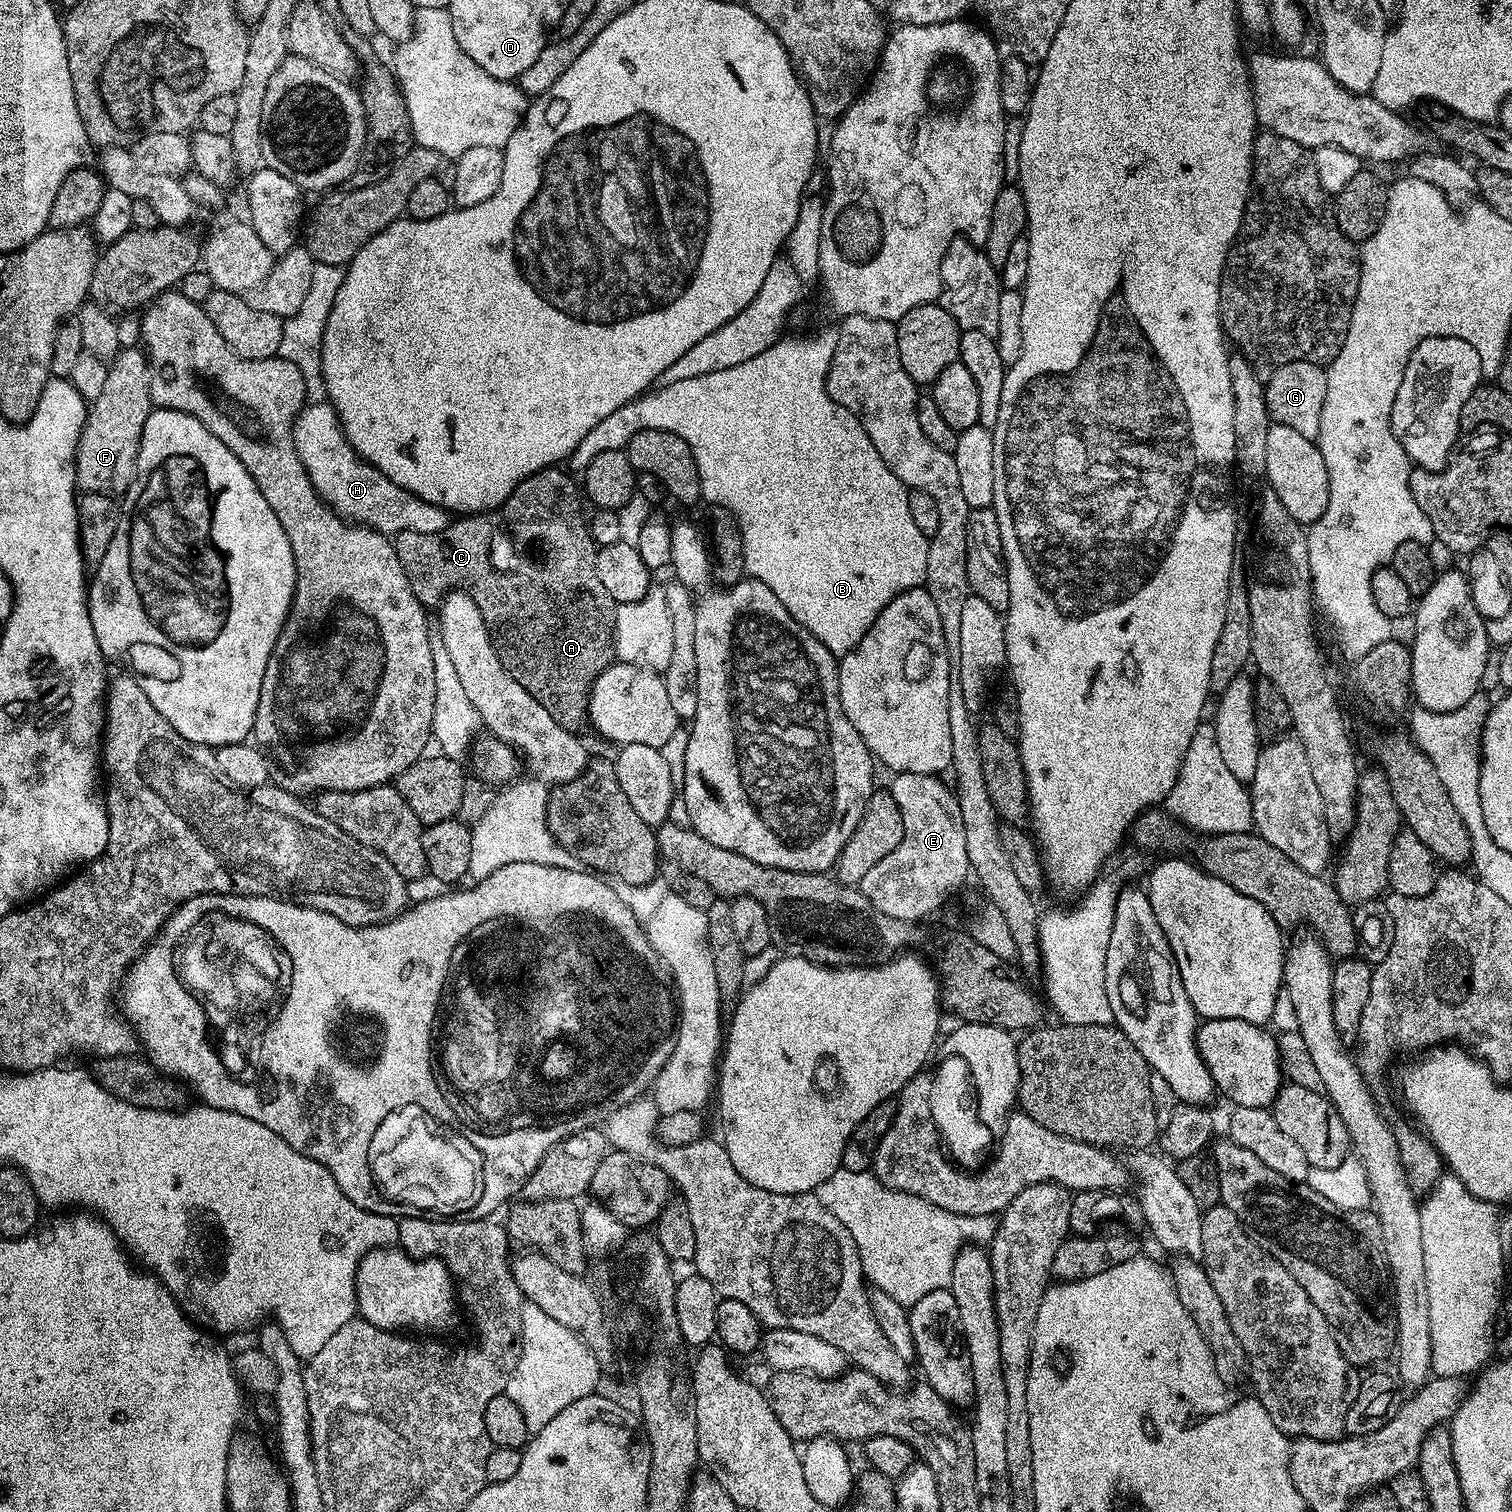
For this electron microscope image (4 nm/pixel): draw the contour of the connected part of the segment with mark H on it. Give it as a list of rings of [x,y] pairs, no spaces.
[[[305,403],[296,415],[296,421],[292,424],[292,441],[294,442],[294,450],[314,486],[314,490],[345,520],[385,534],[398,532],[434,534],[448,527],[450,513],[445,508],[439,508],[414,494],[410,494],[410,490],[402,490],[402,486],[394,486],[394,482],[390,482],[390,478],[386,478],[386,474],[382,474],[382,470],[378,470],[374,465],[365,462],[353,450],[350,442],[344,436],[344,427],[341,426],[340,418],[336,415],[336,410],[331,403]]]

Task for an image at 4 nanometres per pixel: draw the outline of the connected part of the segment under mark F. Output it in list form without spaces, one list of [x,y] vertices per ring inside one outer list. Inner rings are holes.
[[[121,347],[107,367],[102,394],[91,401],[76,447],[76,486],[84,494],[123,494],[128,491],[136,473],[140,435],[154,407],[150,398],[148,358],[139,347]]]

